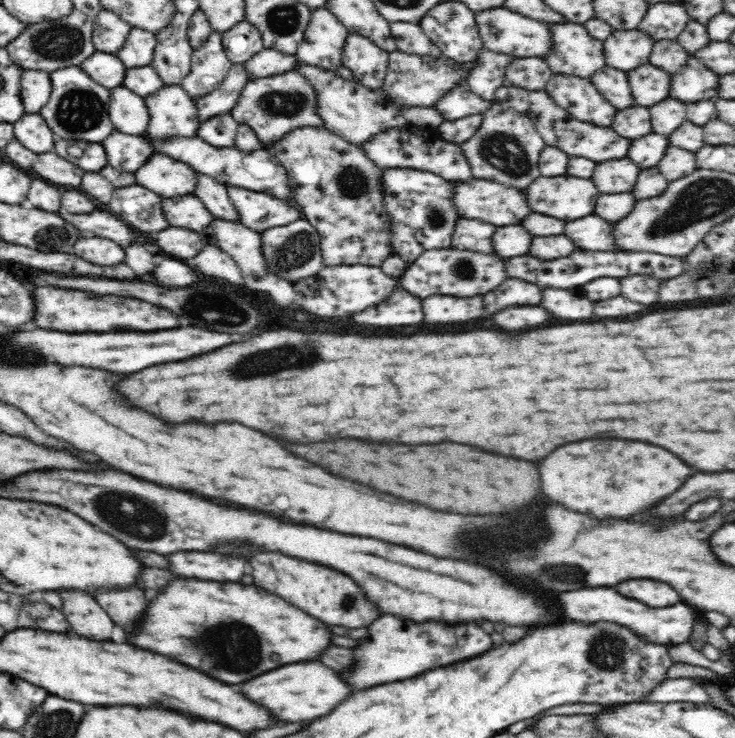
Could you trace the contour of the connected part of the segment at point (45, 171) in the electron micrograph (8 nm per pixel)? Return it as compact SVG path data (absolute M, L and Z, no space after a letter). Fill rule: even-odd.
M43 152L38 154L37 162L32 166L32 172L36 172L40 178L44 180L50 180L50 182L62 182L62 186L80 186L82 182L82 176L86 172L82 172L82 168L74 166L68 159L62 158L62 156L56 154L56 152Z

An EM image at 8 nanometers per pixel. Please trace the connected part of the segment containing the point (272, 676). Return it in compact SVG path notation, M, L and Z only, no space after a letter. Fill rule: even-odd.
M320 662L286 664L272 672L264 672L244 684L238 684L238 690L248 700L268 708L278 722L304 722L326 716L326 712L334 710L334 706L338 706L352 694L350 688L346 688L346 684L340 680L340 676L334 670L324 668Z

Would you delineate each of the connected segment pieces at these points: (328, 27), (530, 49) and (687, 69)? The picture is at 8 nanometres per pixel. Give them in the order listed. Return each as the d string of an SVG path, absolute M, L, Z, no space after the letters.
M314 8L295 56L300 63L336 73L343 65L343 52L349 35L328 9Z
M504 6L476 12L474 18L481 34L483 47L492 52L502 52L502 54L517 58L544 58L549 52L552 52L553 41L551 31L549 26L542 21L511 11Z
M690 56L681 71L672 74L669 97L682 102L714 99L714 96L718 96L718 80L719 74Z

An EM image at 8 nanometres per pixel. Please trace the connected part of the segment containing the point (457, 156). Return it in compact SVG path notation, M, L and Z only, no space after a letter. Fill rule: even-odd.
M404 124L400 128L392 128L392 130L386 130L386 132L372 136L368 142L362 143L360 147L380 168L390 166L390 168L428 171L451 181L466 182L466 180L473 178L470 164L462 147L460 147L460 143L452 143L442 139L440 131L430 126Z

